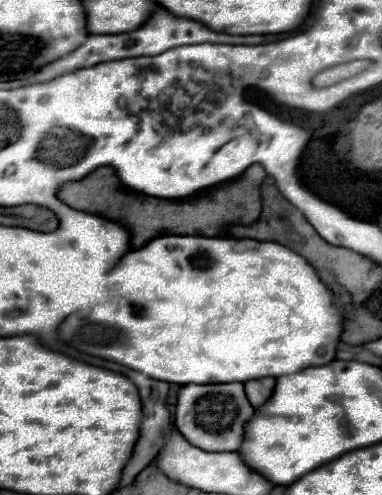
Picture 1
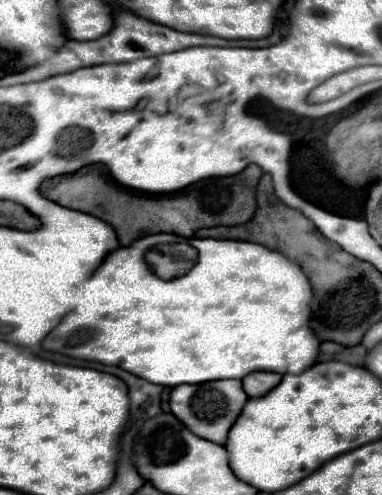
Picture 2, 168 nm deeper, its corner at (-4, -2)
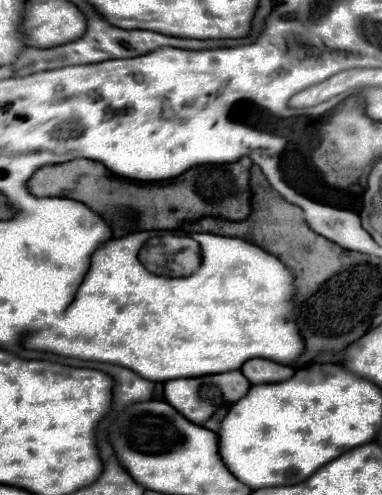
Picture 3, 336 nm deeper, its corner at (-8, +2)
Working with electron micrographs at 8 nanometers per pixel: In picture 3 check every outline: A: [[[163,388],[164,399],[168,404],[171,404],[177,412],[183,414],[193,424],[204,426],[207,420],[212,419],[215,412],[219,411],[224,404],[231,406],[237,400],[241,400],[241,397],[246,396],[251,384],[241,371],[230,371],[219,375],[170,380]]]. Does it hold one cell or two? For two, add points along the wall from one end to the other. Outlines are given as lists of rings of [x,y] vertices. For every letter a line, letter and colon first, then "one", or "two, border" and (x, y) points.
A: one

